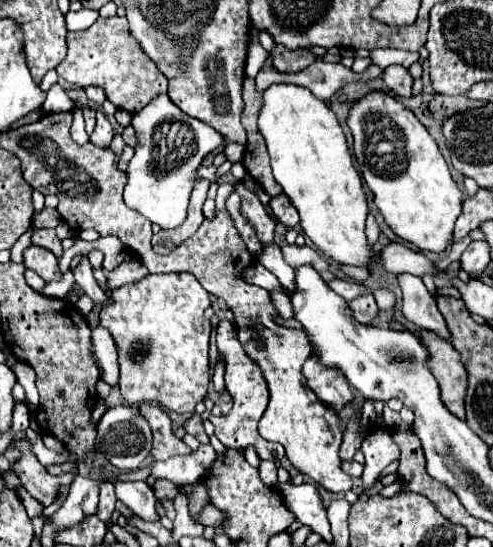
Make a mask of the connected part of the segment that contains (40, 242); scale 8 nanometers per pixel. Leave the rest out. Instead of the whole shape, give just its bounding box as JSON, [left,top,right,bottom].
[33,230,63,258]

